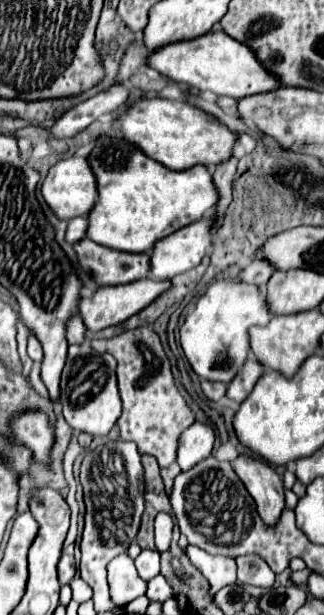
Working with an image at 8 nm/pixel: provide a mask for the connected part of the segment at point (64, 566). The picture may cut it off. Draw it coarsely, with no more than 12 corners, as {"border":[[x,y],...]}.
{"border":[[62,556],[58,562],[60,584],[68,584],[76,574],[74,558]]}

